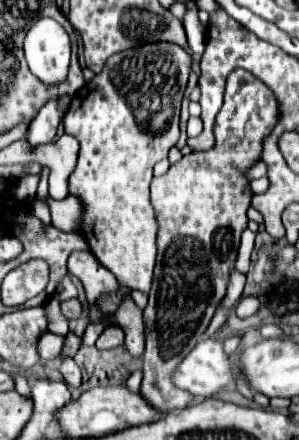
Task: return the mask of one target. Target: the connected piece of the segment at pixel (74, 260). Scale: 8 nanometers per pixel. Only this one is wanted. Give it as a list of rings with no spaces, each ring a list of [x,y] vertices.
[[[88,249],[74,251],[68,257],[68,271],[74,273],[86,289],[86,297],[92,305],[92,321],[100,319],[102,313],[96,309],[96,299],[102,293],[112,293],[118,287],[116,277],[110,275],[110,271],[106,271],[106,267],[102,267],[102,263],[98,263],[98,259],[94,259],[94,255]]]

